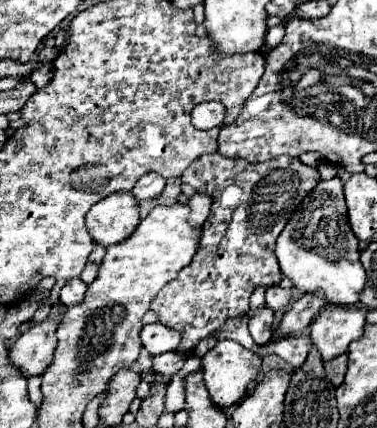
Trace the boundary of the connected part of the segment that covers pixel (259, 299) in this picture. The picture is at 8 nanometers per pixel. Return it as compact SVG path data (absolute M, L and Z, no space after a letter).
M258 287L254 293L252 293L250 297L250 310L247 313L247 316L252 317L256 307L264 307L265 306L265 292L266 287Z

